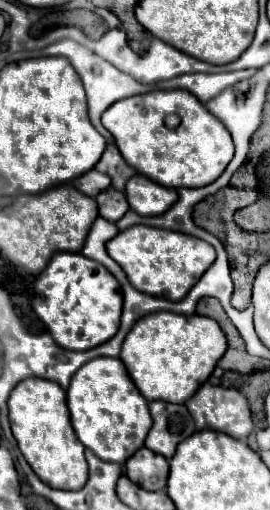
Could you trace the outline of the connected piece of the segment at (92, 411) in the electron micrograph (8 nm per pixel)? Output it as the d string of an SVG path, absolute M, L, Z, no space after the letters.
M96 358L84 364L74 374L66 396L78 440L100 460L124 464L136 450L144 446L152 426L152 416L148 412L148 402L138 394L120 358Z

